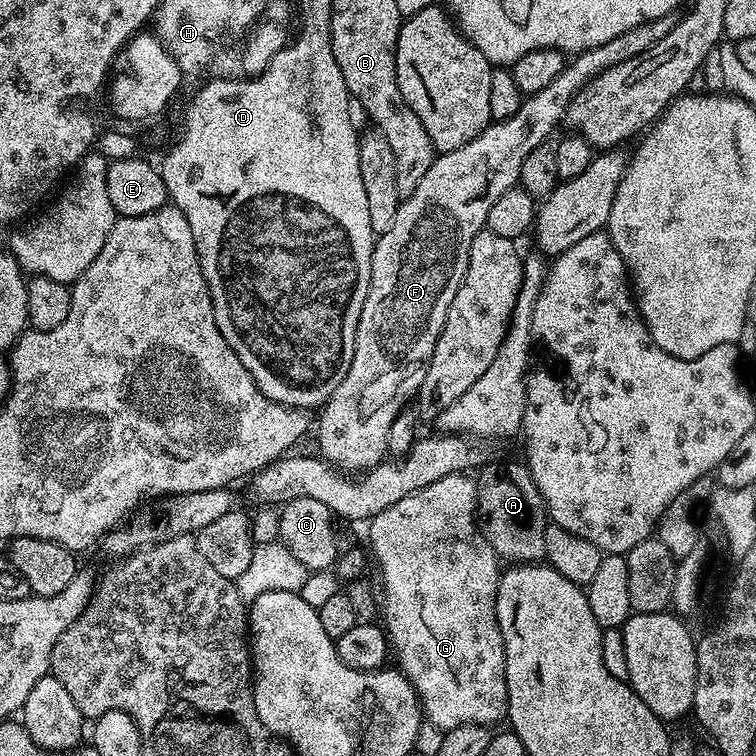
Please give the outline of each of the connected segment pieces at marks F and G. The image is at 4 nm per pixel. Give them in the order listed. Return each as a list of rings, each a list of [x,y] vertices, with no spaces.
[[[675,15],[663,16],[642,26],[634,26],[634,30],[626,30],[626,34],[610,38],[610,42],[602,42],[602,46],[575,53],[565,63],[562,74],[558,74],[558,78],[554,78],[554,82],[550,82],[546,90],[538,90],[538,94],[524,97],[524,104],[518,114],[506,121],[489,124],[482,130],[482,134],[478,134],[478,138],[458,150],[439,153],[430,170],[426,170],[422,182],[418,182],[414,194],[401,199],[390,230],[380,234],[372,245],[370,286],[366,302],[362,306],[362,318],[358,318],[354,362],[350,362],[350,370],[346,370],[346,378],[342,378],[338,390],[334,390],[328,403],[318,412],[318,452],[333,468],[338,468],[345,474],[359,474],[367,472],[385,459],[388,452],[386,434],[390,434],[394,418],[398,418],[400,411],[411,401],[408,399],[411,396],[413,399],[419,393],[422,378],[426,378],[428,363],[442,334],[450,302],[454,302],[454,294],[458,294],[458,286],[462,286],[462,278],[466,274],[470,242],[474,242],[479,232],[485,231],[490,206],[494,206],[494,202],[498,202],[498,198],[502,198],[506,190],[519,185],[526,154],[530,154],[534,146],[545,143],[551,137],[548,135],[557,125],[561,125],[570,102],[580,93],[582,86],[586,86],[586,82],[602,74],[602,70],[618,66],[618,62],[630,62],[630,58],[638,58],[638,54],[650,50],[650,46],[662,42],[662,38],[670,34],[676,22]]]
[[[457,474],[455,476],[447,476],[446,478],[438,478],[438,482],[430,482],[430,486],[426,486],[422,490],[418,490],[414,494],[410,494],[406,498],[402,498],[402,502],[394,502],[394,506],[389,506],[387,510],[382,510],[382,514],[378,514],[375,518],[367,521],[368,540],[372,543],[372,552],[376,555],[376,564],[380,567],[380,576],[384,579],[384,596],[382,592],[382,624],[388,634],[391,647],[394,649],[394,656],[398,661],[398,667],[404,673],[405,678],[412,683],[416,691],[416,697],[420,700],[422,716],[427,723],[438,726],[442,729],[457,728],[463,724],[486,724],[495,726],[499,720],[503,721],[508,715],[508,695],[506,694],[506,658],[504,657],[504,643],[502,642],[502,634],[498,626],[498,618],[496,617],[496,595],[498,594],[498,586],[500,585],[500,574],[502,571],[501,561],[498,559],[496,551],[490,546],[490,542],[486,542],[486,538],[480,533],[480,525],[476,515],[476,481],[471,475]]]

